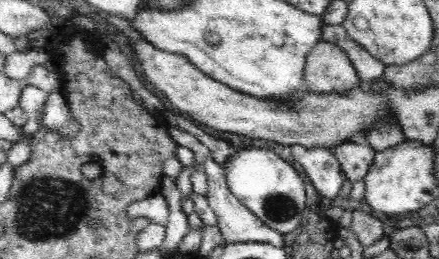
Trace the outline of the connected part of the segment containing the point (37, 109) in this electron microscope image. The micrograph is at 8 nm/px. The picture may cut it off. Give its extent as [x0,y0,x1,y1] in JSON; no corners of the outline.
[19,85,54,136]

